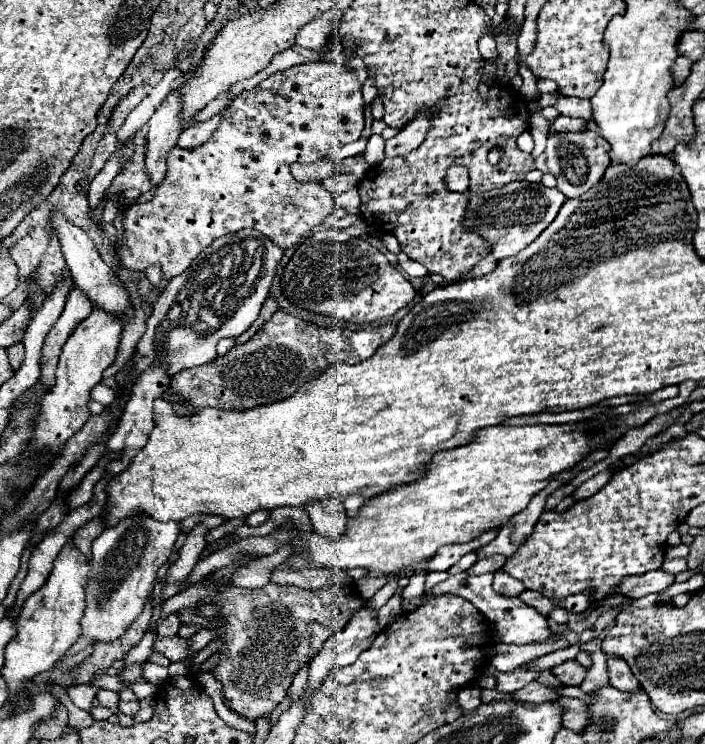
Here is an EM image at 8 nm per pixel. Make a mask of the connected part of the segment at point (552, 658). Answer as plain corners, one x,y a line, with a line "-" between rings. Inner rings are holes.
572,645
565,649
560,649
540,658
529,662
530,671
550,670
554,666
565,662
566,660
575,659
580,648
578,645

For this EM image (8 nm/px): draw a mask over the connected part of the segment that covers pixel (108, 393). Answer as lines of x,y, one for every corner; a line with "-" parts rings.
102,383
96,384
96,388
92,388
92,400
100,402
105,407
109,406
116,398
114,389
105,386

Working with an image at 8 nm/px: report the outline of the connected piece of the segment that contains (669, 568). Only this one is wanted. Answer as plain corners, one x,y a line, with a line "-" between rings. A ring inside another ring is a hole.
664,558
662,570
664,572
670,572
670,574
684,572
686,570
686,558

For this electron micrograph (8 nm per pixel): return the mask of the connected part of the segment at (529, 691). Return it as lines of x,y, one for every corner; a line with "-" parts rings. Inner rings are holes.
530,682
528,686
524,686
522,690
516,690
512,692
512,700
516,702
534,702
534,704
542,704
542,702
548,702
548,700
554,700
558,698
556,690
552,684
536,684
536,682

